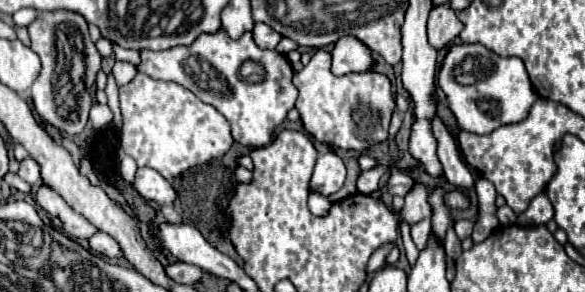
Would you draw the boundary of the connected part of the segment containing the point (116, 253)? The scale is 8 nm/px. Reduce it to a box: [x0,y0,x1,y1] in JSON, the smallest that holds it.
[89,232,123,258]

